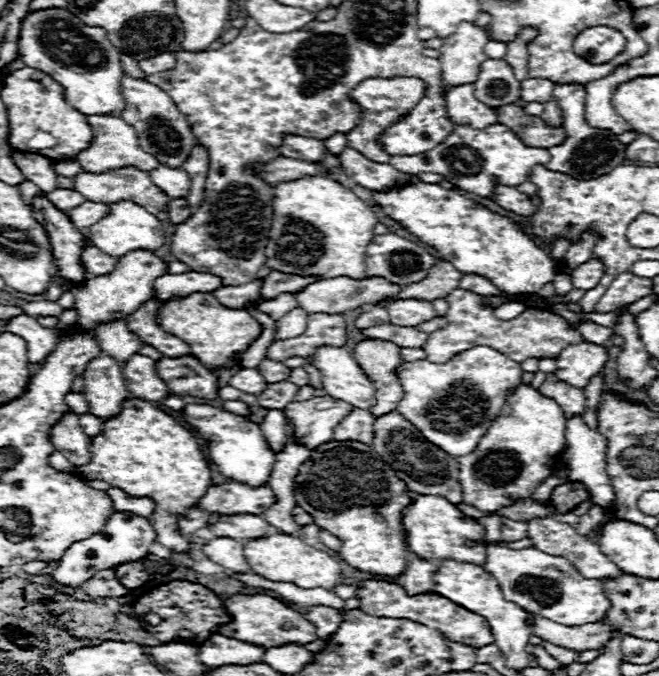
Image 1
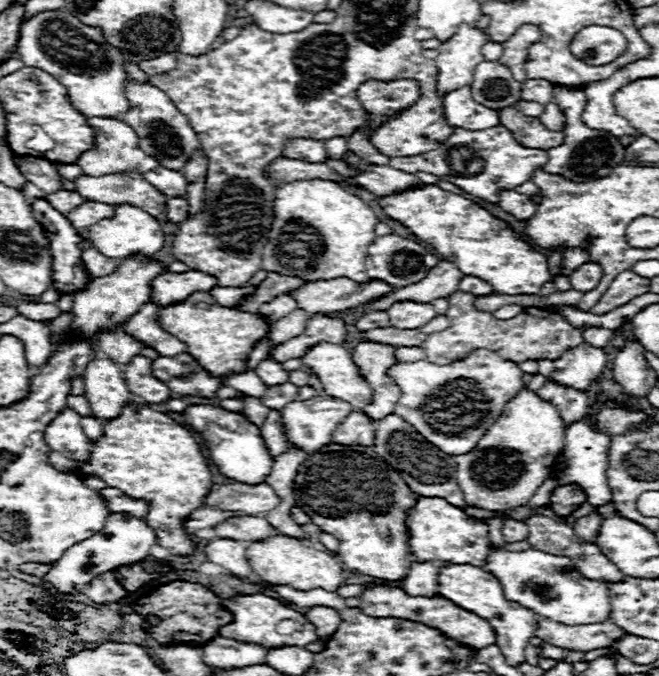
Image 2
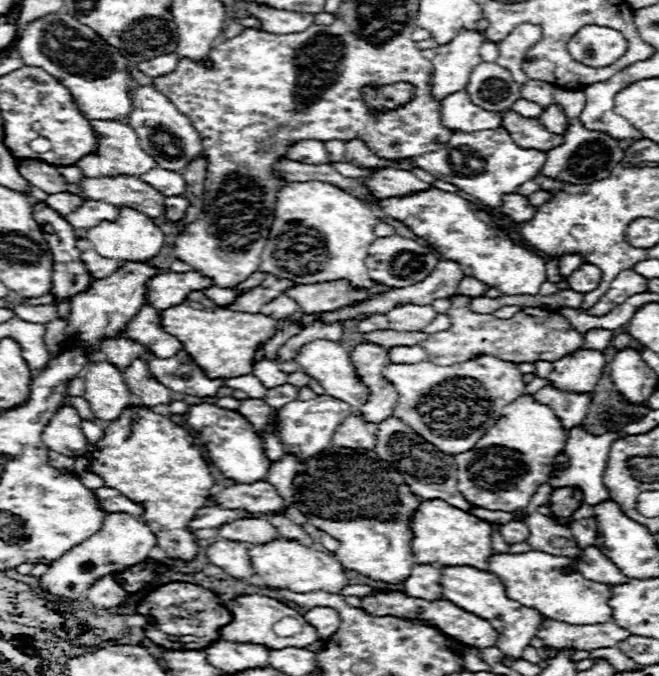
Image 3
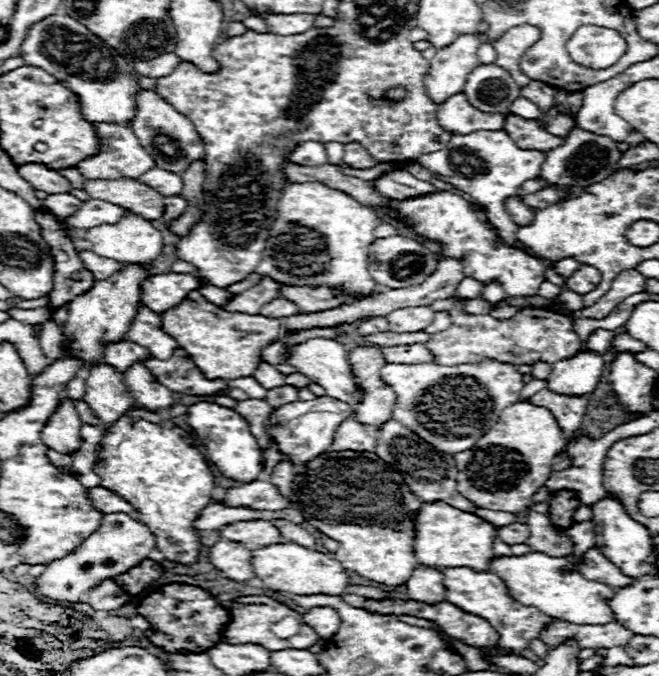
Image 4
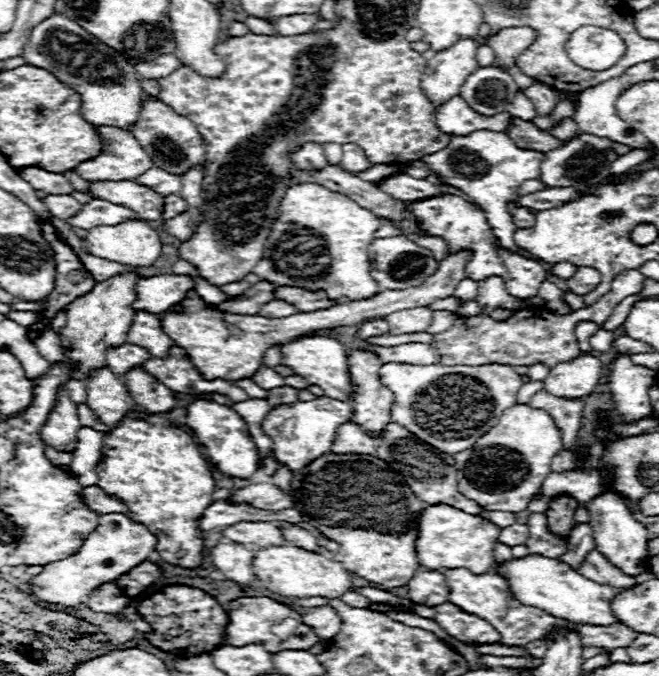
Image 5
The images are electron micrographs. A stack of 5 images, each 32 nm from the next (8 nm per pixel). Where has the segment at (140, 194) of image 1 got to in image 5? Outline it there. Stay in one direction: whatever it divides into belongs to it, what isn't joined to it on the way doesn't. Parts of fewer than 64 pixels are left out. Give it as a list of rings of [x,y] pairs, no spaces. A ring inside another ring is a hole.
[[[98,180],[88,184],[92,198],[110,200],[134,210],[144,220],[160,220],[164,210],[164,198],[148,186],[134,180]]]

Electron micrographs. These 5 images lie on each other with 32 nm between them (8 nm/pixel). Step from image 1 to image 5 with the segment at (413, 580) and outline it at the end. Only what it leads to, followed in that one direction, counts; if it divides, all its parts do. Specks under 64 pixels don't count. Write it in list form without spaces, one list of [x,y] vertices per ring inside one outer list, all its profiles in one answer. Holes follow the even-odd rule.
[[[418,570],[408,582],[408,600],[416,604],[442,604],[446,596],[446,580],[438,570]]]

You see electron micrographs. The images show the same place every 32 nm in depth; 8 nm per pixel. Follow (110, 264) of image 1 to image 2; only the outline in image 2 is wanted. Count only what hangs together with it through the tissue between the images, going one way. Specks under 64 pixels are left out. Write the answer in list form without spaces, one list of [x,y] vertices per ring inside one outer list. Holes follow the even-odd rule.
[[[86,248],[82,252],[82,264],[88,270],[88,274],[94,278],[106,276],[106,274],[114,272],[114,268],[116,268],[116,260],[100,254],[96,248]]]

